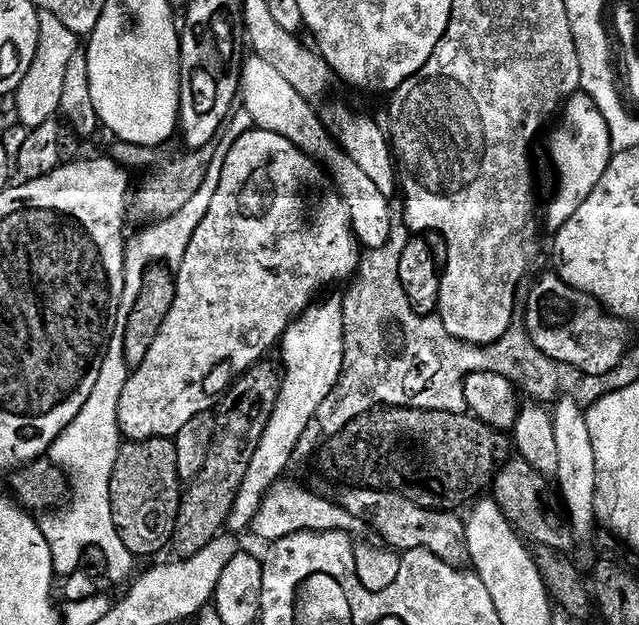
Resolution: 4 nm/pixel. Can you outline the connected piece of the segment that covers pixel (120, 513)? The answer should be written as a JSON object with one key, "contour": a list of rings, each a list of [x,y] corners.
{"contour":[[[175,439],[128,440],[121,443],[118,462],[110,478],[110,506],[114,526],[133,557],[152,556],[171,545],[180,513],[182,481],[178,474]]]}

